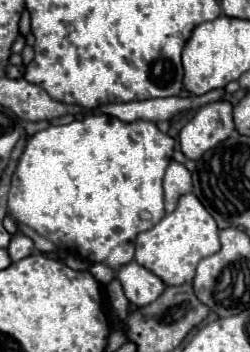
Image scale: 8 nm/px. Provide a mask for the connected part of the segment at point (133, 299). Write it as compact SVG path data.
M129 262L119 268L117 278L125 290L125 296L135 306L151 304L161 296L165 290L165 284L161 278L157 278L147 268L141 268L137 262Z

